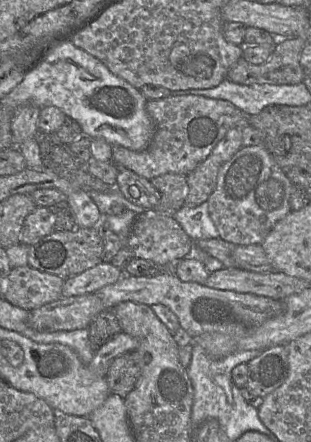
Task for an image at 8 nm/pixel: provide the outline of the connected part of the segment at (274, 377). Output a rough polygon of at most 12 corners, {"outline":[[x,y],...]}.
{"outline":[[268,348],[247,365],[245,388],[264,398],[288,375],[288,350]]}

